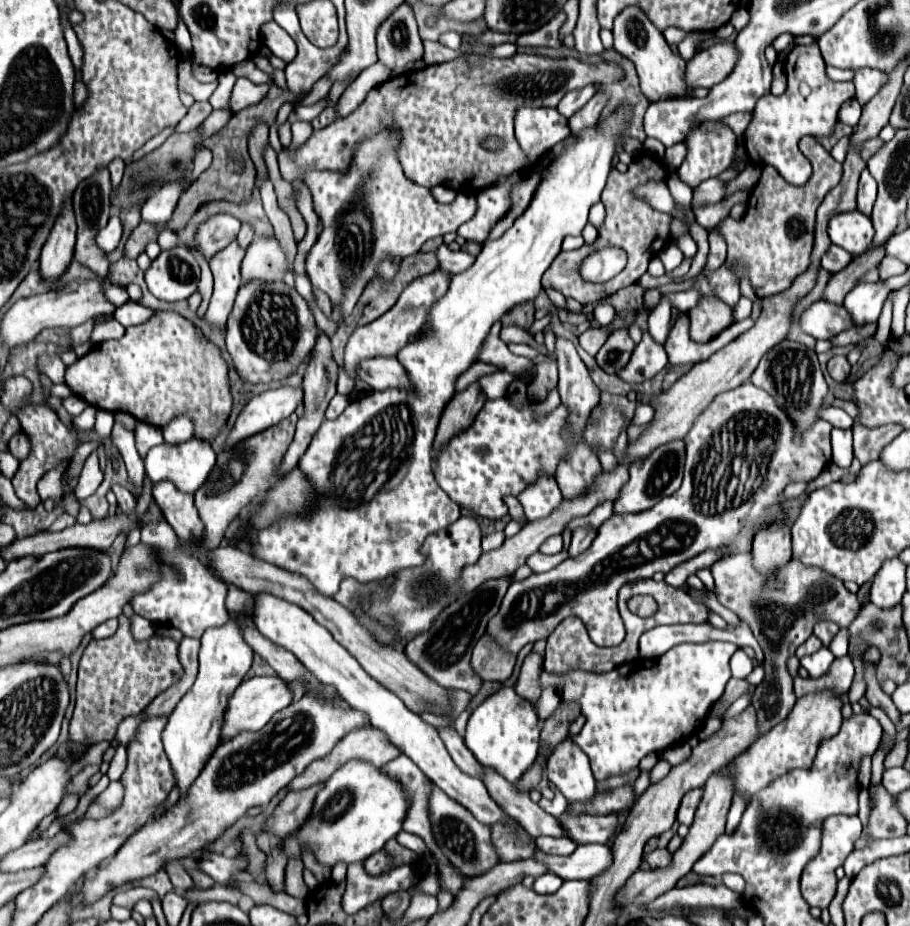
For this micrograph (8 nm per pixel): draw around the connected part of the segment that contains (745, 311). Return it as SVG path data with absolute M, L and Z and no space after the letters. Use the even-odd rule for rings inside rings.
M741 297L738 303L733 307L733 323L744 320L752 312L753 303L747 297Z

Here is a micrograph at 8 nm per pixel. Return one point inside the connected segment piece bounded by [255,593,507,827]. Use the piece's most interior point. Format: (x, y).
(283, 623)

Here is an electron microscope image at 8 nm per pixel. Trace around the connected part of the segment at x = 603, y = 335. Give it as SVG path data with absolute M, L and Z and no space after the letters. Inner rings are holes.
M589 329L583 335L579 335L579 343L589 355L597 355L597 351L603 347L607 337L609 333L605 329Z

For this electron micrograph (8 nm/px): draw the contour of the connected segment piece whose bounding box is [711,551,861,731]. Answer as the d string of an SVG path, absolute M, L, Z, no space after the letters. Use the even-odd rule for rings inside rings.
M737 553L725 559L719 559L711 565L711 573L715 579L715 597L721 605L737 613L741 621L745 621L755 639L759 641L765 653L765 681L757 687L757 697L753 697L753 707L757 709L761 731L769 731L777 723L781 723L787 713L793 709L797 697L793 693L793 681L785 667L785 661L795 653L795 649L807 641L813 633L813 625L821 619L833 621L839 627L849 627L857 609L861 607L855 593L849 593L841 579L827 573L821 567L807 567L795 557L791 557L785 565L781 565L771 577L761 575L753 567L753 553ZM767 581L779 581L779 587L767 587Z

